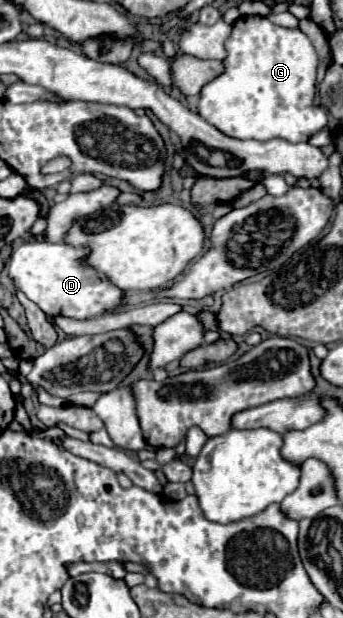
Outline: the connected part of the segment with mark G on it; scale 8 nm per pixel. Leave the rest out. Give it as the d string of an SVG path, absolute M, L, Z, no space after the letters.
M241 16L233 24L233 32L225 42L225 50L225 72L201 88L197 106L199 114L217 130L241 140L283 138L287 142L307 142L313 134L327 126L327 110L313 106L317 54L311 40L299 28L281 28L263 16Z

